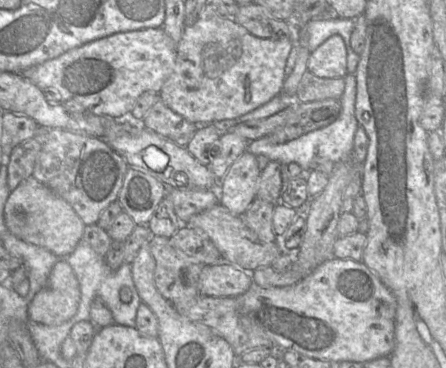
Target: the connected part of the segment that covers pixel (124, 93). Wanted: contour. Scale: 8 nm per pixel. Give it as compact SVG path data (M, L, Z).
M146 28L135 31L119 32L103 37L59 57L24 70L21 75L45 92L49 103L64 103L73 99L81 103L87 113L121 118L131 112L137 99L145 92L159 93L162 86L174 71L177 57L177 43L161 28Z

